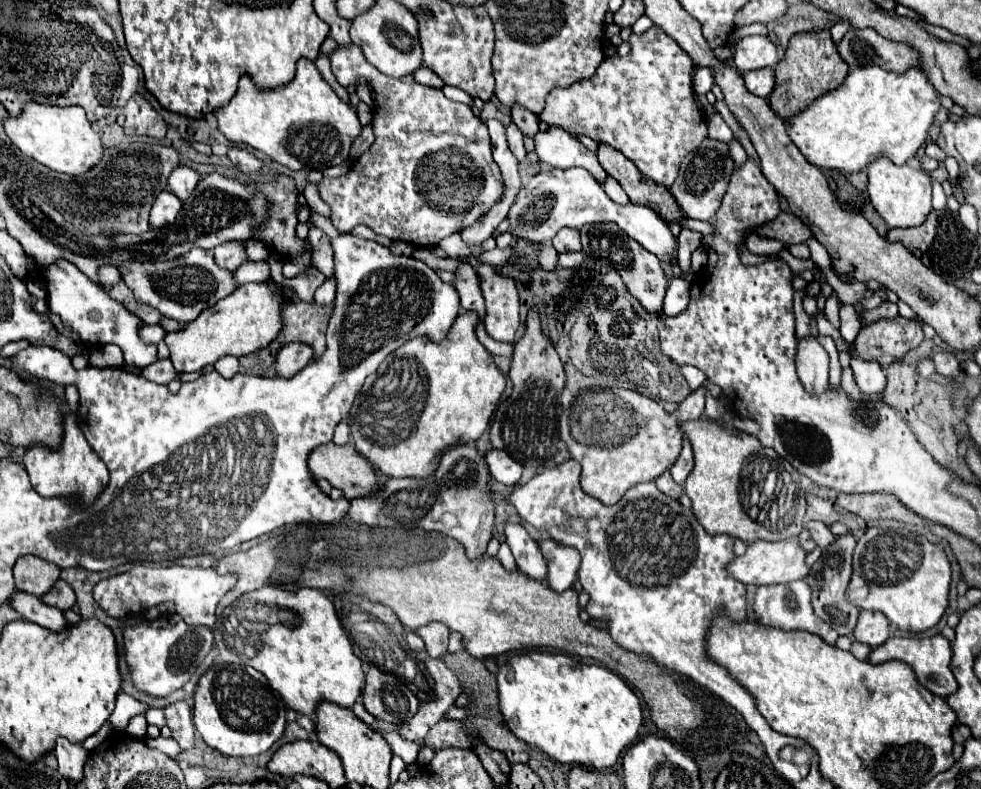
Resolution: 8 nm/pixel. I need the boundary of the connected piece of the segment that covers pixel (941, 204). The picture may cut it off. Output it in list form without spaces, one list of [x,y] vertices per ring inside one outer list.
[[[932,179],[932,187],[934,187],[934,191],[932,191],[932,205],[934,205],[934,209],[942,209],[942,211],[946,211],[948,209],[948,205],[946,205],[946,195],[944,195],[944,191],[942,191],[942,185],[938,183],[938,181],[934,181]]]

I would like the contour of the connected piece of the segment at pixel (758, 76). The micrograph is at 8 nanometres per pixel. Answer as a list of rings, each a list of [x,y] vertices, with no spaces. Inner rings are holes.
[[[756,69],[756,71],[744,71],[740,73],[748,91],[758,97],[768,97],[774,89],[774,71],[772,69]]]

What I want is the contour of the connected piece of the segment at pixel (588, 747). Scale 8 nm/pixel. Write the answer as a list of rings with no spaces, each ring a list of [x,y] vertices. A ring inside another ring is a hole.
[[[528,653],[510,657],[498,673],[500,711],[508,729],[528,745],[538,747],[560,763],[582,765],[586,769],[610,769],[620,753],[630,747],[644,725],[640,699],[612,671],[600,665],[582,665],[566,653]]]

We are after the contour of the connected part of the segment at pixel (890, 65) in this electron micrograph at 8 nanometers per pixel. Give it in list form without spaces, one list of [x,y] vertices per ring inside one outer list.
[[[850,29],[836,49],[852,69],[878,65],[886,71],[904,73],[904,69],[918,65],[918,53],[912,47],[888,41],[874,29]]]

